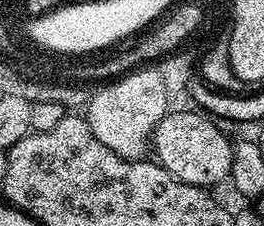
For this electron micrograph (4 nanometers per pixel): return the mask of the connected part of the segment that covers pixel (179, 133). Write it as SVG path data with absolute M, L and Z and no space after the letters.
M199 110L168 111L151 135L150 147L154 159L169 174L173 174L173 178L198 188L214 189L214 184L222 180L224 183L230 177L233 166L233 140L217 125L210 115Z

